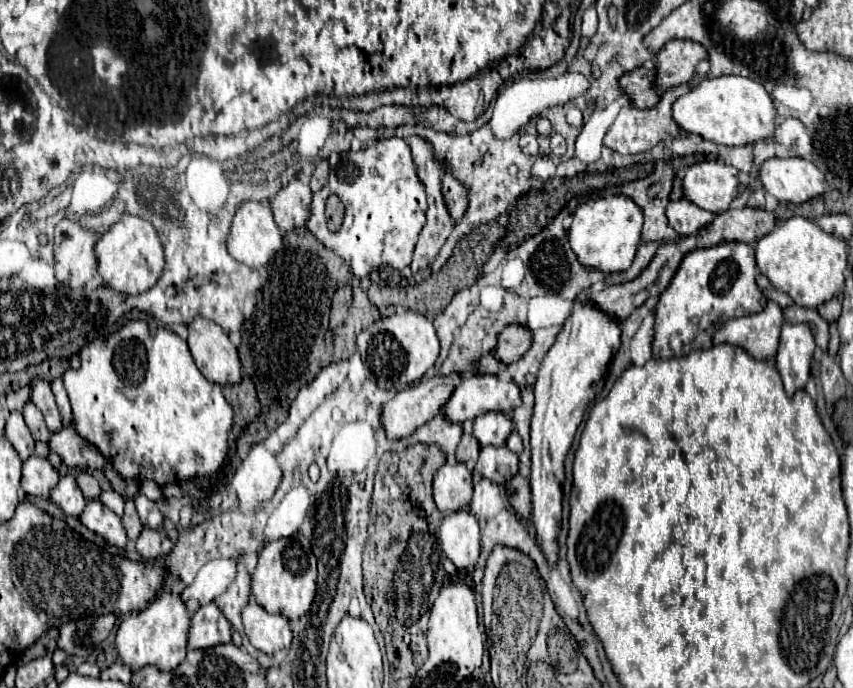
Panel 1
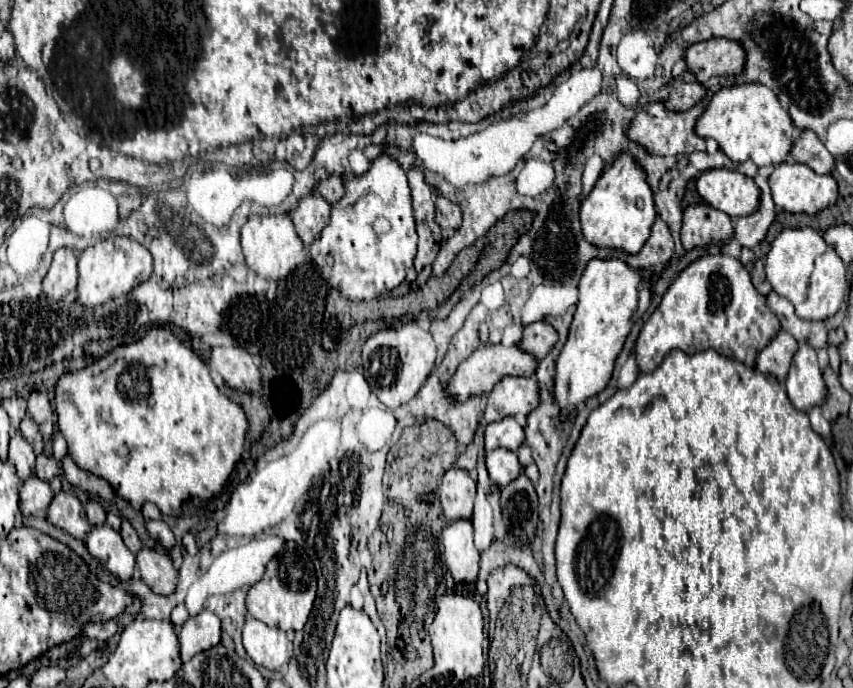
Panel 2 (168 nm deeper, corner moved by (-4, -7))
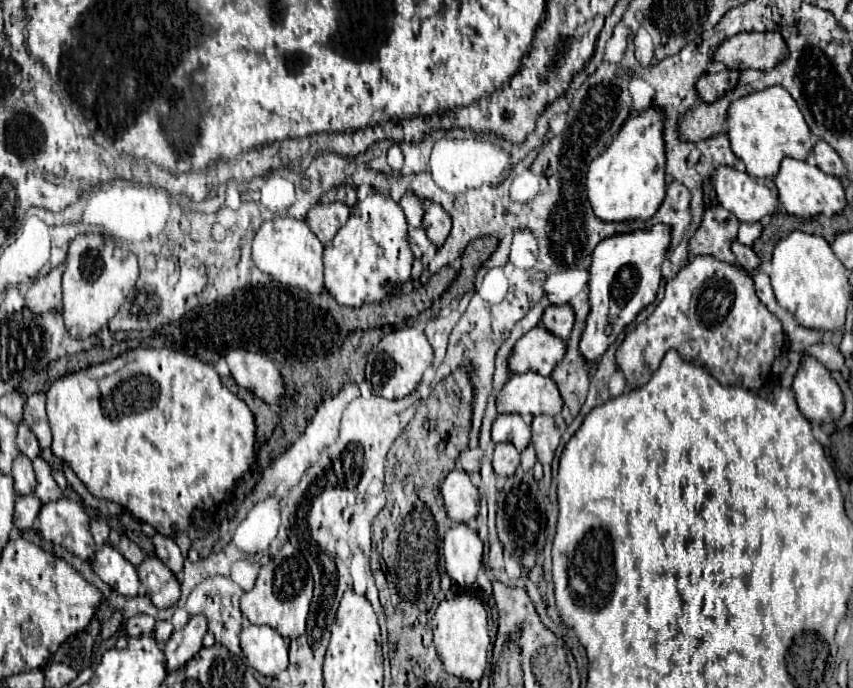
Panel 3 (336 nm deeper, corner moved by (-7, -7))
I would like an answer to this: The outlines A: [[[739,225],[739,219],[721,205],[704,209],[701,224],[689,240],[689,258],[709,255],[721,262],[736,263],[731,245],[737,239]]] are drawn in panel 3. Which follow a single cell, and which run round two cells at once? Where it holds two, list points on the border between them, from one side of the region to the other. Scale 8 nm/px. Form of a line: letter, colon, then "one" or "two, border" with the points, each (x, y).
A: one

